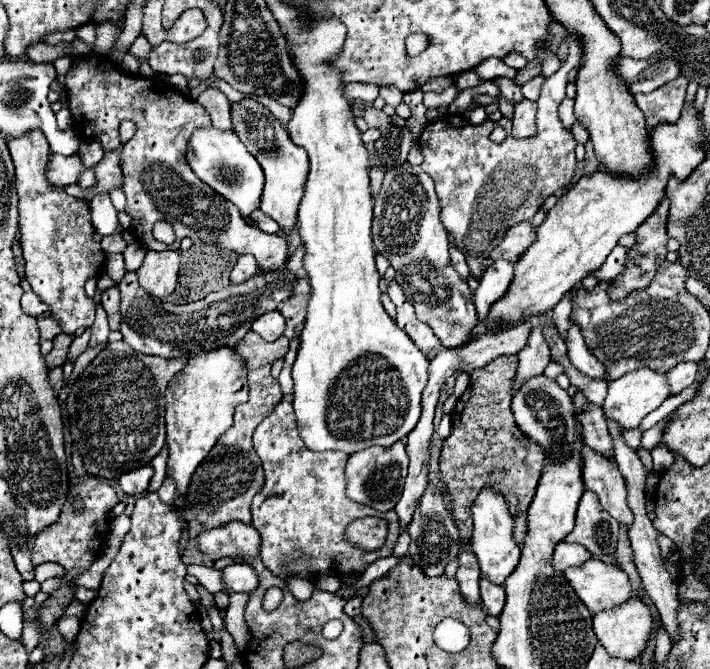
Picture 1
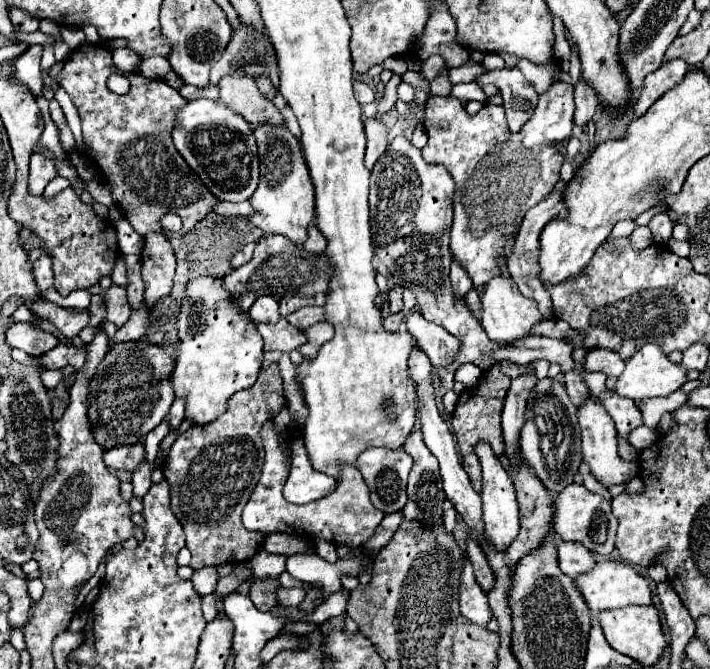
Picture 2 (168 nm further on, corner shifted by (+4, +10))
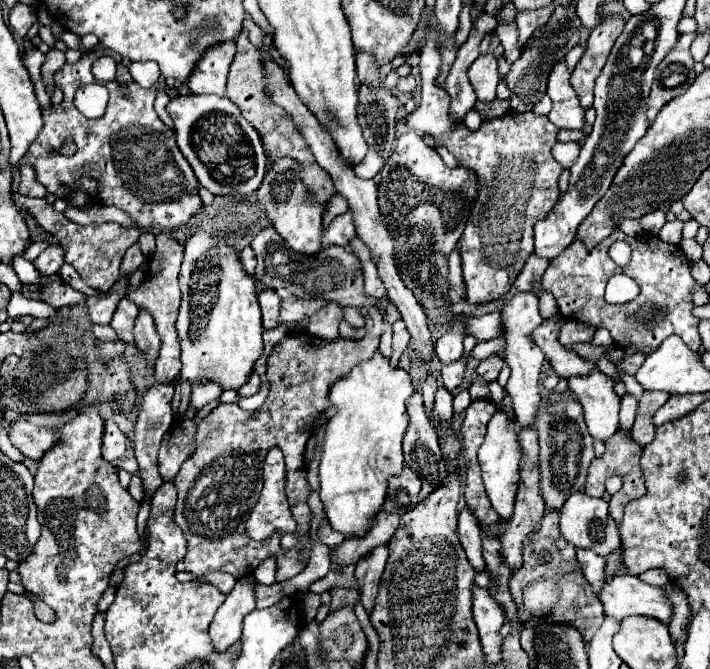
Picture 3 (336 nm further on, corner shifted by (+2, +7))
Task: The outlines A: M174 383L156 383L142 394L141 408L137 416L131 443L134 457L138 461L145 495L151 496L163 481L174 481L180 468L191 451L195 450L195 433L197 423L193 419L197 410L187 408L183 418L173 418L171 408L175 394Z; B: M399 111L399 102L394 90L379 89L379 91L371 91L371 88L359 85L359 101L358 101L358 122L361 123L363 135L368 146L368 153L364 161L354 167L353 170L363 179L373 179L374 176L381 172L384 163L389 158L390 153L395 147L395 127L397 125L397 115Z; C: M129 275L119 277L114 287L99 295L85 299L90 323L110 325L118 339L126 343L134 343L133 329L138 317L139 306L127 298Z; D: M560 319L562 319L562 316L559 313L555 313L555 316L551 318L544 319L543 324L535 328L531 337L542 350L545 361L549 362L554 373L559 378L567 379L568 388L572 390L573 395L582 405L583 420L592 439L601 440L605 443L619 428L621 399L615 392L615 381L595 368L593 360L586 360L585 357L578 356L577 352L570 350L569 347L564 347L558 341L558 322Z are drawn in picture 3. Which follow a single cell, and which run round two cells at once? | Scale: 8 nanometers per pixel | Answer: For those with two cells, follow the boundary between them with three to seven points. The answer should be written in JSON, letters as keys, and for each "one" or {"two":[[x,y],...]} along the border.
{"A":{"two":[[173,418],[161,439],[156,457],[157,470],[163,480]]},"B":"one","C":{"two":[[126,296],[124,295],[116,304],[109,324]]},"D":{"two":[[594,367],[584,377],[571,376],[567,379]]}}

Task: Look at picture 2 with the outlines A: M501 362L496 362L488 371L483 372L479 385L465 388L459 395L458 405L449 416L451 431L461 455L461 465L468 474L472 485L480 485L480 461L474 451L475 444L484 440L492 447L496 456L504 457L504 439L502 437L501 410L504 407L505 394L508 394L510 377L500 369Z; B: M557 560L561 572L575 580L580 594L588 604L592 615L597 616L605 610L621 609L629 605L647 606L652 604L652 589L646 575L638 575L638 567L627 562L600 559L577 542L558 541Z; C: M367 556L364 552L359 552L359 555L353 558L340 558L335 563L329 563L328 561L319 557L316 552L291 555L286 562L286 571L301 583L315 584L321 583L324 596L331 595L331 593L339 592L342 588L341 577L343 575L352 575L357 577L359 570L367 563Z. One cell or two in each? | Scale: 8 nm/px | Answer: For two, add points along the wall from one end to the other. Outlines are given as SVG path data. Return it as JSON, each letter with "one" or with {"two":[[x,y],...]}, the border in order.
{"A":"one","B":{"two":[[597,559],[587,572],[583,572],[575,580]]},"C":"one"}

